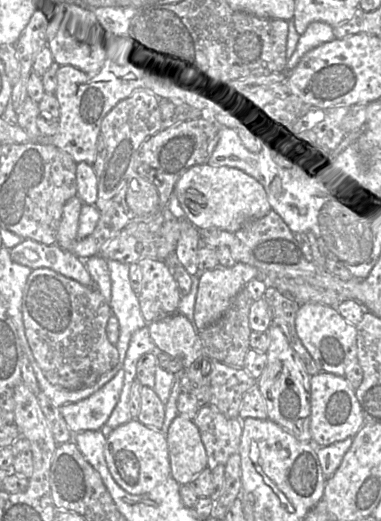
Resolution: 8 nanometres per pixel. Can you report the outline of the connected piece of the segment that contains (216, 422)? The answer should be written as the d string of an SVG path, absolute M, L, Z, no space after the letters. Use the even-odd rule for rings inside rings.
M207 404L199 408L193 421L199 429L201 440L206 449L208 457L207 468L212 470L218 465L225 466L229 457L238 453L243 430L242 419L228 418L215 407Z

